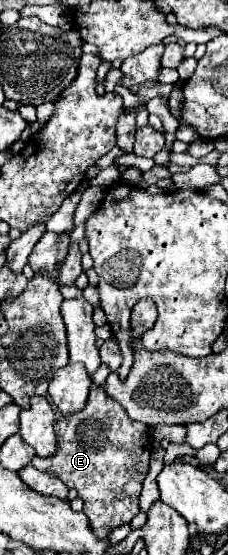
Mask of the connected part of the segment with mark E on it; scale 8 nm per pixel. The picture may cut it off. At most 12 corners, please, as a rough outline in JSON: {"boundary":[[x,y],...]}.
{"boundary":[[91,385],[31,465],[83,499],[97,537],[131,523],[149,427]]}

